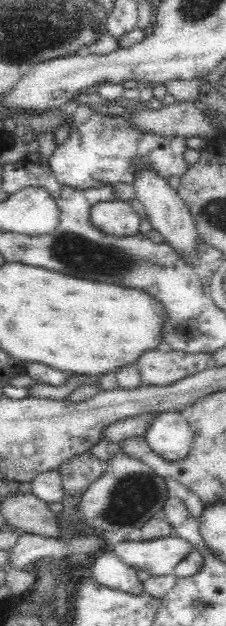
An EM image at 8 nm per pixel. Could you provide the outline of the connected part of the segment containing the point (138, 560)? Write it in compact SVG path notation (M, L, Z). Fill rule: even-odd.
M176 535L141 541L118 538L113 546L123 562L151 576L173 574L177 562L185 559L193 549L189 542Z

